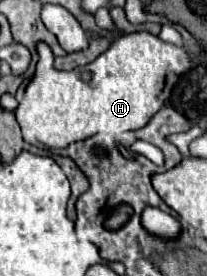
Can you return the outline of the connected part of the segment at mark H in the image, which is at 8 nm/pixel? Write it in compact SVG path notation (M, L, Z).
M149 32L119 36L97 60L71 72L57 70L53 60L51 48L45 42L37 42L35 74L25 88L25 102L35 118L35 136L45 148L65 148L97 132L143 128L165 102L163 88L167 76L171 72L179 76L191 68L185 48L163 42Z

